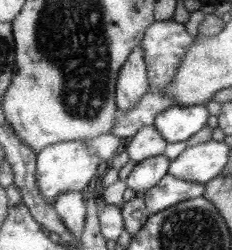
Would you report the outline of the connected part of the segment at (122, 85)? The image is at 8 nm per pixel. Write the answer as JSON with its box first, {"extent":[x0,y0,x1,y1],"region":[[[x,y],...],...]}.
{"extent":[116,44,151,111],"region":[[[140,44],[128,56],[128,62],[121,68],[116,81],[116,106],[118,111],[129,111],[140,104],[151,86],[148,84],[148,68],[144,50]]]}

